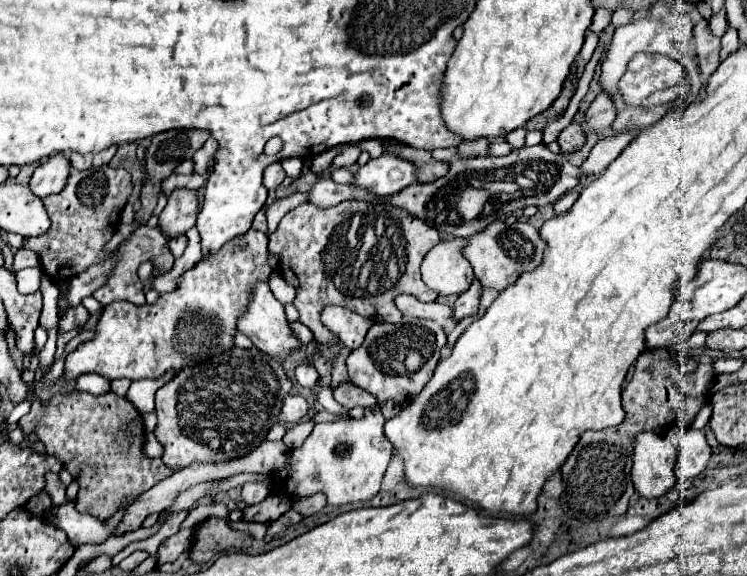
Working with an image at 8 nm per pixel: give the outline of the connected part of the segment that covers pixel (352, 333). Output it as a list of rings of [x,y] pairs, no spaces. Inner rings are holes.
[[[325,305],[321,311],[321,323],[349,349],[357,349],[363,343],[367,329],[373,325],[373,321],[341,305]]]

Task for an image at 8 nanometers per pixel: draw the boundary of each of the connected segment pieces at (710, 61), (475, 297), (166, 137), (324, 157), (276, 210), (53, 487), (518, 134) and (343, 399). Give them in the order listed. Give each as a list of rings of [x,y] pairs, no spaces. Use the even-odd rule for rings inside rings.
[[[703,17],[693,29],[693,37],[695,37],[695,51],[700,62],[699,67],[707,79],[720,64],[721,39],[711,33],[709,23]]]
[[[475,279],[471,283],[471,287],[459,295],[459,299],[455,301],[453,305],[453,315],[455,315],[455,321],[463,319],[465,315],[471,315],[471,313],[477,313],[479,309],[479,301],[481,301],[481,293],[483,293],[483,285]]]
[[[171,129],[171,131],[159,133],[159,135],[155,135],[151,139],[151,145],[145,151],[145,173],[147,173],[147,179],[143,181],[143,193],[141,193],[141,203],[143,205],[135,213],[135,219],[139,219],[141,223],[149,221],[149,217],[153,215],[153,209],[157,205],[157,197],[159,197],[159,193],[163,193],[161,181],[167,179],[181,161],[191,159],[195,155],[195,151],[199,151],[209,137],[211,137],[211,133],[205,131],[205,129]]]
[[[341,145],[337,147],[337,149],[327,149],[327,151],[323,151],[323,153],[319,153],[315,159],[313,159],[313,165],[311,165],[311,171],[315,173],[315,175],[321,175],[331,163],[333,163],[333,159],[335,159],[335,155],[341,151]]]
[[[301,191],[293,193],[293,195],[289,195],[289,197],[277,199],[277,201],[267,209],[267,223],[269,223],[267,236],[271,235],[271,233],[277,229],[281,217],[283,217],[287,211],[291,211],[293,207],[297,207],[297,205],[301,205],[301,203],[307,203],[307,201],[309,201],[309,193],[301,193]]]
[[[47,473],[45,475],[45,491],[49,493],[53,507],[65,505],[67,503],[67,495],[65,495],[65,485],[59,481],[57,473]]]
[[[519,127],[519,129],[515,129],[515,131],[509,131],[503,139],[505,139],[509,145],[513,145],[513,147],[523,147],[525,135],[527,135],[527,131],[525,131],[523,127]]]
[[[343,381],[339,383],[339,387],[335,389],[335,401],[339,405],[343,405],[347,411],[353,407],[375,407],[377,405],[377,397],[369,395],[367,391],[363,391],[357,385],[351,385],[351,381]]]

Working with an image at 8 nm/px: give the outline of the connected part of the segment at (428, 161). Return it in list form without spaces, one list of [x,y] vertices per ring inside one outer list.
[[[401,147],[395,153],[401,157],[409,157],[409,161],[415,161],[415,165],[419,165],[417,181],[435,181],[435,179],[447,175],[447,171],[449,171],[449,163],[435,161],[429,151],[413,149],[413,147]]]

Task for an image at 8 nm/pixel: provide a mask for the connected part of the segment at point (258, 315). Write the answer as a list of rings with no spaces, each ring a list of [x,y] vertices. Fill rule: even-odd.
[[[257,283],[251,291],[251,299],[247,303],[247,309],[243,315],[239,315],[237,319],[237,329],[241,333],[245,333],[253,345],[261,351],[265,351],[267,355],[275,357],[275,359],[281,359],[281,357],[287,357],[293,349],[299,347],[299,341],[297,337],[291,333],[289,329],[289,321],[285,317],[285,311],[283,311],[283,305],[273,297],[271,289],[267,283]]]

